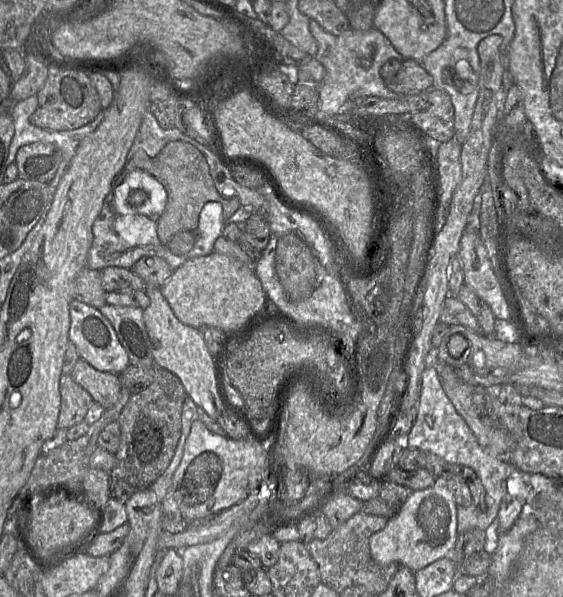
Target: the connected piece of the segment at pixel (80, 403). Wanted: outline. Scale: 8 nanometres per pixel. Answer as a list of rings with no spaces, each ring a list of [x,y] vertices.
[[[62,374],[59,382],[61,406],[57,428],[68,429],[82,421],[94,402],[91,395],[78,385],[70,374]]]

